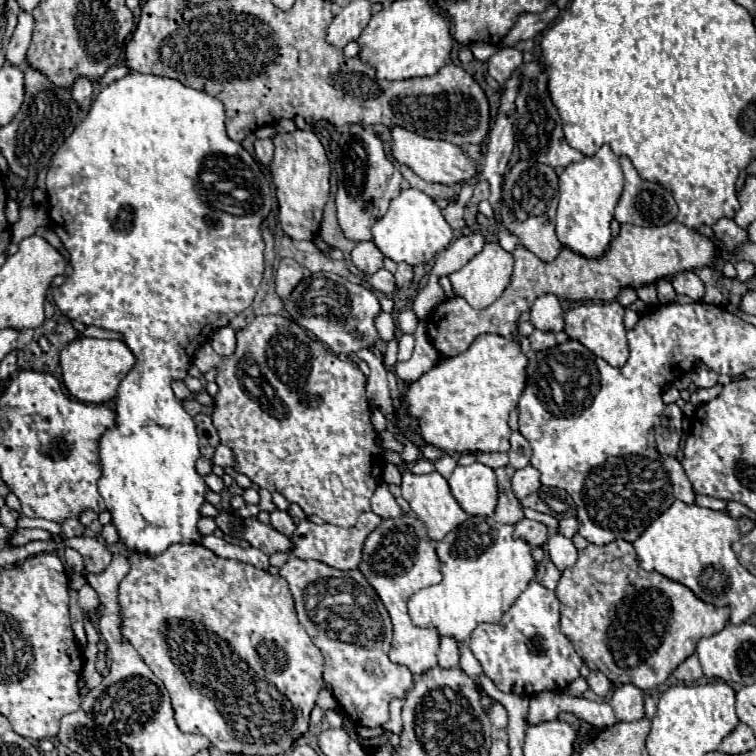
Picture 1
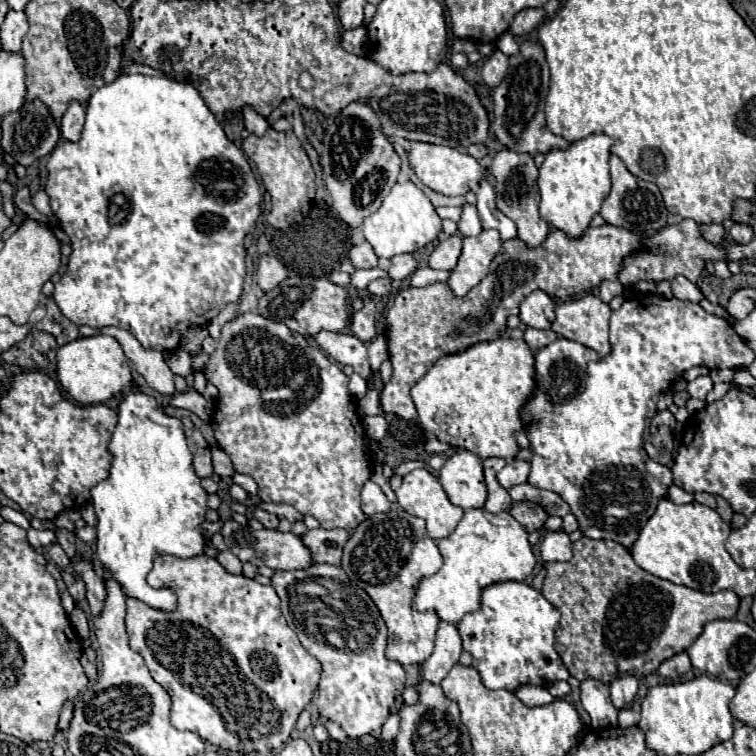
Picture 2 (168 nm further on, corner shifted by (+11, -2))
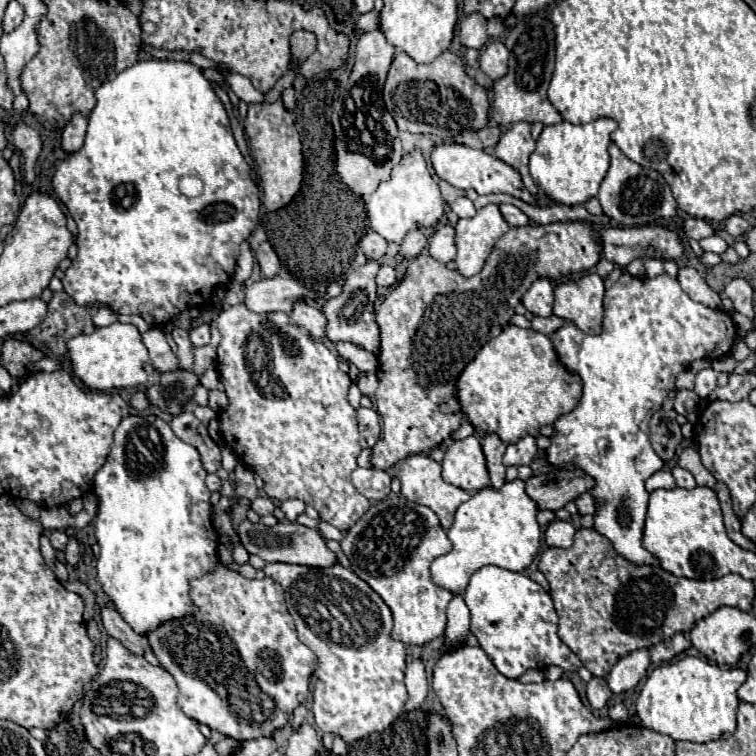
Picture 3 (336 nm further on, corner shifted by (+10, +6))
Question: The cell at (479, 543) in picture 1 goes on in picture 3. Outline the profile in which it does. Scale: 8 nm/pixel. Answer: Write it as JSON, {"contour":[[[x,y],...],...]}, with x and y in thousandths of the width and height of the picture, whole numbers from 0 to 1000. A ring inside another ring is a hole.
{"contour":[[[687,634],[668,639],[663,647],[642,644],[628,649],[620,663],[607,668],[602,692],[591,702],[591,710],[599,718],[597,731],[578,737],[570,745],[573,771],[599,787],[610,787],[618,779],[623,761],[636,750],[655,747],[673,755],[697,753],[716,718],[716,700],[708,689],[710,676],[708,663],[694,652],[694,639]]]}

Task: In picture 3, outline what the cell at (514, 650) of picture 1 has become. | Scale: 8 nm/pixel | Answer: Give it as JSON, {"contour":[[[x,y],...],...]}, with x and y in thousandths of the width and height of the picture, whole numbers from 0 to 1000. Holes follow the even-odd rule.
{"contour":[[[652,747],[639,750],[623,763],[612,792],[623,808],[623,837],[668,896],[684,898],[700,885],[721,888],[726,880],[739,880],[747,888],[769,882],[766,869],[737,843],[737,811],[729,787],[697,761]]]}

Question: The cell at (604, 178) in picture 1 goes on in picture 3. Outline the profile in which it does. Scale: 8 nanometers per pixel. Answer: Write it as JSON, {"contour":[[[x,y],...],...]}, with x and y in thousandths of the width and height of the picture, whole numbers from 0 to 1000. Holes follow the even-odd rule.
{"contour":[[[790,157],[774,165],[755,165],[750,160],[729,168],[718,168],[710,187],[710,197],[700,210],[700,229],[710,242],[713,253],[731,269],[742,271],[771,271],[790,258],[795,239],[806,224],[803,194],[806,179],[816,171],[811,157]]]}

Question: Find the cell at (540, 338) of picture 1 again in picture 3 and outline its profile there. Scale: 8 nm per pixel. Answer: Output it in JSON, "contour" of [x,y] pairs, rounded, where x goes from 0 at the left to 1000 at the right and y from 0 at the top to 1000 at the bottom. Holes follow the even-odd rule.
{"contour":[[[729,417],[729,419],[705,419],[702,435],[713,438],[713,440],[718,440],[718,443],[729,443],[729,440],[734,440],[745,427],[747,427],[747,425],[739,422],[739,419],[734,419],[734,417]]]}

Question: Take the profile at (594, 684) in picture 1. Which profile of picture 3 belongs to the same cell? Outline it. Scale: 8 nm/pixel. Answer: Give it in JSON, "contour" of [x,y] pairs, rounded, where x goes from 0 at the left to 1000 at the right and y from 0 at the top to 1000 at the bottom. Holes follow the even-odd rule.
{"contour":[[[784,896],[779,903],[776,903],[776,925],[779,925],[779,933],[784,938],[798,938],[803,933],[803,927],[808,925],[808,911],[803,906],[800,898],[795,896]]]}

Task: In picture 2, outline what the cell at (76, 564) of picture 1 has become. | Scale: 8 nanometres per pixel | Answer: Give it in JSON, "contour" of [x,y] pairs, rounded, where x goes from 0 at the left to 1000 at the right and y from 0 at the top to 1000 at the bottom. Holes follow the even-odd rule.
{"contour":[[[69,718],[66,721],[66,739],[79,750],[79,753],[87,753],[90,747],[93,747],[93,739],[85,734],[85,729],[82,729],[82,724],[79,724],[79,718]]]}

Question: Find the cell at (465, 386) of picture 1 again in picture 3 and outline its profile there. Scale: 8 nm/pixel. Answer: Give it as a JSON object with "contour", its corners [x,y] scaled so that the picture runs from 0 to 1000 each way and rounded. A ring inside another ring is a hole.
{"contour":[[[671,430],[610,491],[602,522],[610,546],[636,578],[657,573],[673,589],[694,575],[710,578],[713,565],[731,562],[739,549],[753,546],[769,525],[769,504],[742,485],[724,443]]]}

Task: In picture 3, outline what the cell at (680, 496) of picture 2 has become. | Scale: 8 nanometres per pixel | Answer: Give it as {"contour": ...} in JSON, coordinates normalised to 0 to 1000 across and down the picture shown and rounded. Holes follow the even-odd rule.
{"contour":[[[877,620],[877,623],[869,623],[866,628],[861,628],[856,636],[853,636],[853,644],[856,649],[866,649],[866,647],[890,647],[896,644],[893,642],[893,634],[890,634],[890,626],[885,620]]]}

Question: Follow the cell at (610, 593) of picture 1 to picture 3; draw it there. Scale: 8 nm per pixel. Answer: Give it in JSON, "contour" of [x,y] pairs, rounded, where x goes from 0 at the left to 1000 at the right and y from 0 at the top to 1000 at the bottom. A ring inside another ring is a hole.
{"contour":[[[766,700],[753,726],[726,724],[713,739],[713,755],[729,774],[739,813],[739,845],[787,893],[803,896],[816,872],[843,858],[861,858],[893,837],[911,837],[922,819],[964,800],[993,806],[996,769],[964,758],[943,769],[893,763],[869,747],[840,747],[816,734],[811,718],[787,700]]]}

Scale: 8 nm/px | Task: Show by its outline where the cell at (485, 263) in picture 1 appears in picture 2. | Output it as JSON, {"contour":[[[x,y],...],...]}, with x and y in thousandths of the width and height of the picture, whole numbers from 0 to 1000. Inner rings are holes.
{"contour":[[[640,303],[630,313],[614,313],[611,337],[593,369],[601,390],[614,393],[646,364],[646,351],[656,340],[661,324],[664,319],[656,303]]]}

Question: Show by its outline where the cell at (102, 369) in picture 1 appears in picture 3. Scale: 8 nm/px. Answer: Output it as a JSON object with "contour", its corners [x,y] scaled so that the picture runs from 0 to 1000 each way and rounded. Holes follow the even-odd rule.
{"contour":[[[152,425],[142,433],[128,433],[120,443],[102,443],[89,451],[97,493],[118,512],[128,517],[147,515],[181,515],[189,512],[205,493],[181,433]]]}

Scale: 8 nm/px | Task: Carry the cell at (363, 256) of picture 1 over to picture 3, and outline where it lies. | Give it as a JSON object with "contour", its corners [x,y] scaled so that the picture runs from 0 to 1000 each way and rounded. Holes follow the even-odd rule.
{"contour":[[[491,306],[491,308],[485,308],[485,311],[478,316],[475,327],[478,327],[478,332],[483,335],[485,343],[496,343],[496,345],[501,345],[501,343],[509,337],[512,319],[509,319],[504,311],[499,311],[499,308]]]}

